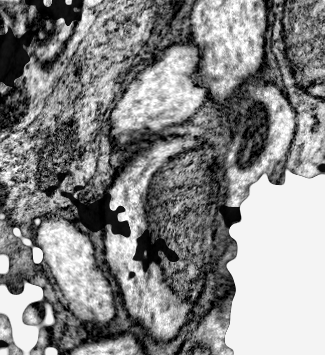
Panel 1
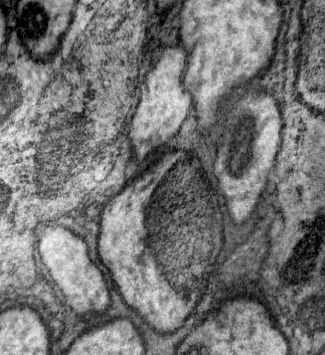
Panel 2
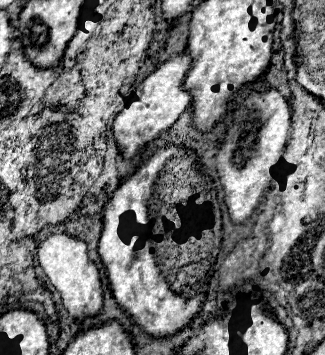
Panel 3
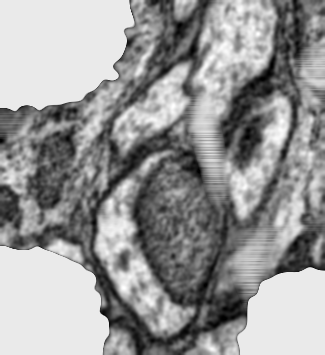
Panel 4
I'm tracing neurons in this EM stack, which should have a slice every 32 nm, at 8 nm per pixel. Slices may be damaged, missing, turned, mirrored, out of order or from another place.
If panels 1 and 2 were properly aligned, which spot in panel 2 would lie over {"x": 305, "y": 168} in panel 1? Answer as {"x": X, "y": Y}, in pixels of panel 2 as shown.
{"x": 297, "y": 177}

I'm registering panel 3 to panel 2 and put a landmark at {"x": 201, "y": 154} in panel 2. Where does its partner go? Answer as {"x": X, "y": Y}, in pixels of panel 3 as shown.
{"x": 200, "y": 145}

